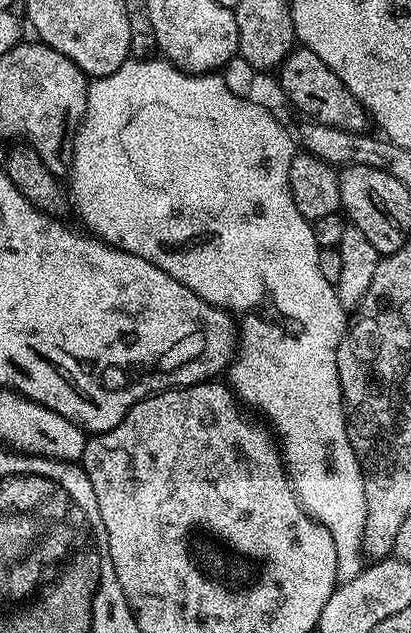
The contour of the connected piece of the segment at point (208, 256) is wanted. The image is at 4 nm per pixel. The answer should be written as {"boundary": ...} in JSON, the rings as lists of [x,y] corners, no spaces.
{"boundary":[[[130,58],[112,74],[91,79],[86,89],[86,113],[78,131],[74,133],[74,161],[70,167],[68,183],[74,191],[74,204],[78,207],[83,222],[87,224],[85,227],[98,239],[106,244],[113,244],[128,254],[136,254],[152,262],[152,266],[164,270],[164,274],[188,286],[188,290],[204,298],[204,302],[224,308],[231,314],[237,313],[237,308],[242,311],[240,339],[237,341],[234,358],[228,369],[229,387],[247,409],[255,408],[256,411],[266,415],[265,423],[273,429],[280,441],[282,462],[286,466],[286,475],[290,477],[290,485],[294,487],[294,497],[301,502],[302,509],[313,520],[323,524],[328,534],[332,536],[338,555],[338,578],[339,581],[345,582],[359,576],[364,567],[362,535],[366,508],[365,482],[361,464],[348,438],[340,376],[337,373],[337,348],[341,344],[342,336],[347,332],[348,309],[340,302],[337,287],[327,282],[320,274],[320,254],[313,223],[304,219],[300,210],[296,210],[296,202],[292,198],[290,167],[292,158],[296,155],[295,137],[293,135],[290,137],[282,129],[282,124],[276,120],[278,118],[275,113],[250,104],[245,95],[238,93],[237,96],[220,77],[218,74],[184,72],[162,58],[157,60]]]}

